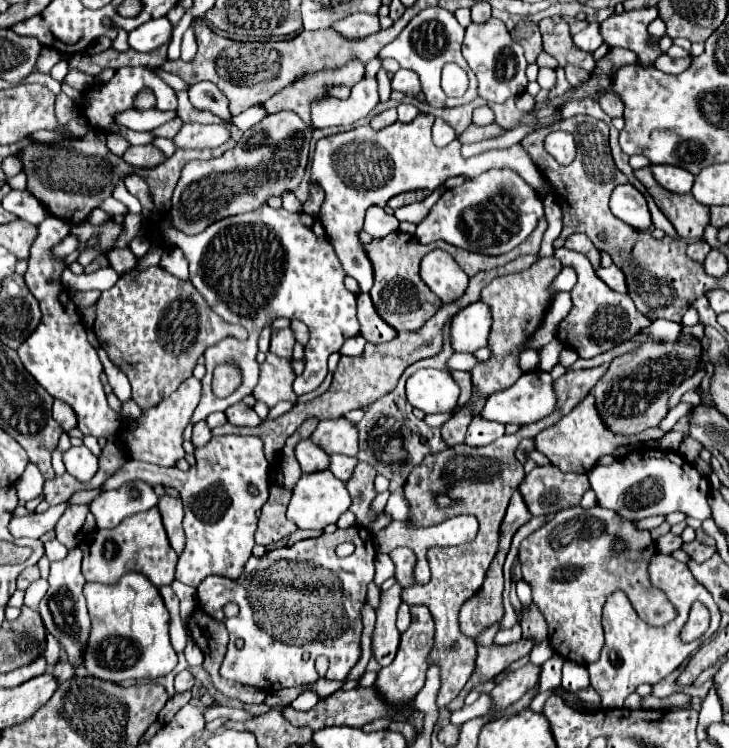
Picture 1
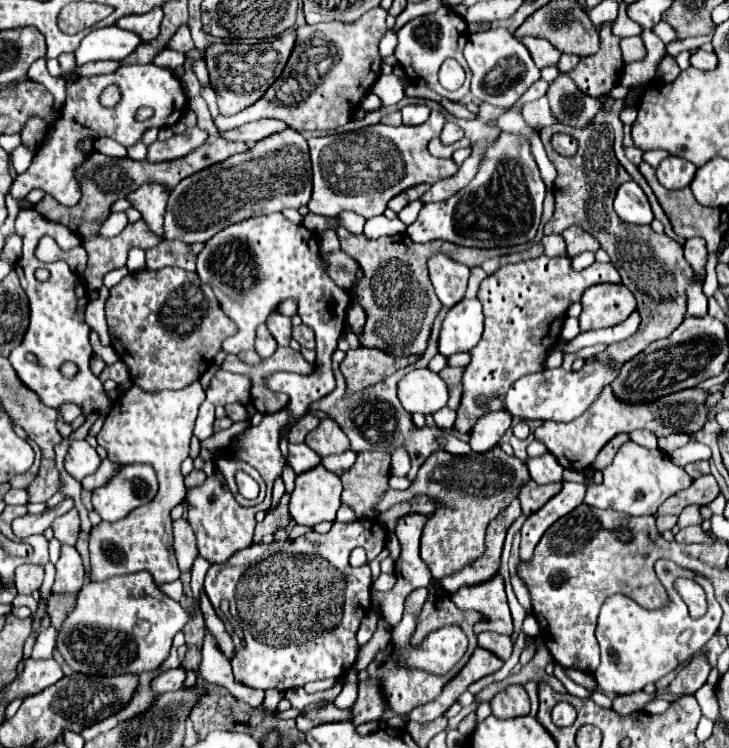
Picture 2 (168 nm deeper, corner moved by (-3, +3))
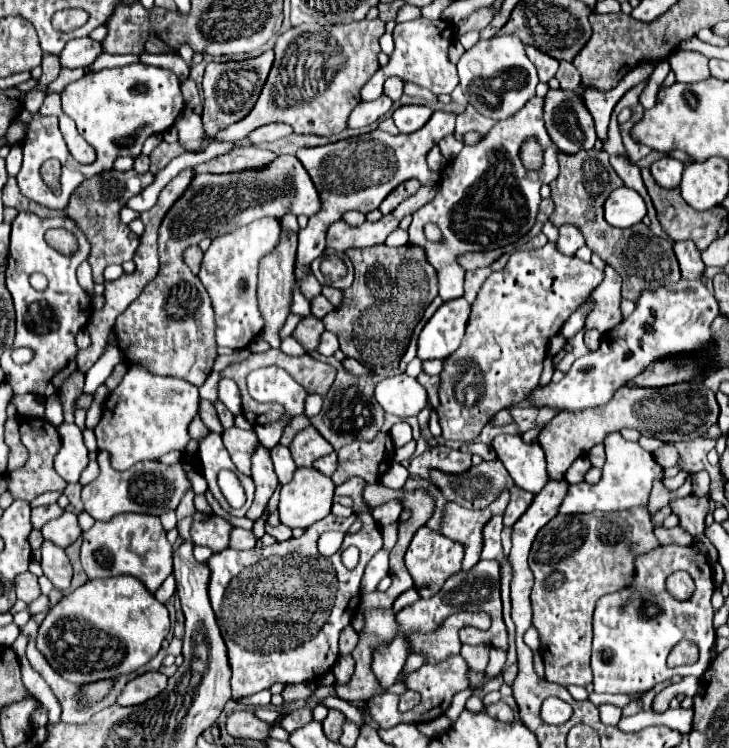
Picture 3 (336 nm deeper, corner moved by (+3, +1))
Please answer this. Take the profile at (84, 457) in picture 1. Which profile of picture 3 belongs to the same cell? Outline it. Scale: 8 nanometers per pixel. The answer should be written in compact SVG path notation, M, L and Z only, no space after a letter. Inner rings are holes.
M76 424L58 426L62 448L54 458L56 472L66 482L78 482L82 470L88 466L88 450L82 442L82 430Z

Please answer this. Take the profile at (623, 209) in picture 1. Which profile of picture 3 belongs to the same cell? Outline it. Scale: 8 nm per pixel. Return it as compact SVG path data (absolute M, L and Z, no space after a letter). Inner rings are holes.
M626 186L616 188L604 202L604 218L610 226L630 228L646 216L646 204L642 196Z

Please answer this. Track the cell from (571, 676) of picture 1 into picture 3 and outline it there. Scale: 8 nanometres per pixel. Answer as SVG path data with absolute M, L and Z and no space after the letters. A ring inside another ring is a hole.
M602 704L600 706L600 720L602 720L602 724L616 726L618 720L620 720L620 716L622 716L622 708L612 706L612 704Z

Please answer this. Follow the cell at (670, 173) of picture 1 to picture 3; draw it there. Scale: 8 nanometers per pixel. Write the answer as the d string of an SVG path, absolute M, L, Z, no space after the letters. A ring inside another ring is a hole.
M664 156L650 166L654 180L664 188L676 188L680 184L682 170L684 170L684 164L680 160L670 158L670 156Z

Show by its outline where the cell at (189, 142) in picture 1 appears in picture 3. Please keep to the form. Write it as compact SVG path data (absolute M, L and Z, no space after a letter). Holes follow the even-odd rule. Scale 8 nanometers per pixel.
M268 124L268 126L262 126L262 128L254 130L250 134L250 140L252 140L252 144L262 144L262 142L286 138L288 134L292 134L292 128L288 124Z

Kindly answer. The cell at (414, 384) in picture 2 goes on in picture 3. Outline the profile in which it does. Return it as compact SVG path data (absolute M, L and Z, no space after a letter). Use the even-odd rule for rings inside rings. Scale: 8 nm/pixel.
M394 374L378 382L374 398L386 414L394 414L398 418L416 416L428 404L426 390L418 384L418 380L406 374Z

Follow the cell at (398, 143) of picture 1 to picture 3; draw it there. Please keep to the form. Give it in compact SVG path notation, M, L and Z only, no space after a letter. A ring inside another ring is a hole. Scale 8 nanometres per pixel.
M434 112L432 118L414 134L392 136L388 132L374 130L370 134L354 136L318 148L300 148L296 152L296 158L302 162L312 182L318 186L318 192L322 192L322 214L310 218L308 226L298 232L298 252L294 264L294 286L292 286L292 304L290 304L292 314L300 314L300 316L310 314L310 302L300 292L300 284L308 276L312 260L318 258L326 248L326 230L330 222L340 220L346 210L360 210L364 214L376 210L380 202L404 180L416 178L420 180L422 186L436 186L438 172L432 172L428 168L426 154L444 136L452 134L454 126L456 126L456 114Z

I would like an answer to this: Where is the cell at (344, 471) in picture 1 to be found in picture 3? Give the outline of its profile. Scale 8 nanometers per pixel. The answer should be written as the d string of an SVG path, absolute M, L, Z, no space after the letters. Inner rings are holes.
M332 452L332 454L328 454L328 456L318 458L318 460L314 462L314 468L316 468L316 470L320 470L322 474L326 474L326 476L332 476L332 474L334 474L334 470L336 470L336 452Z

